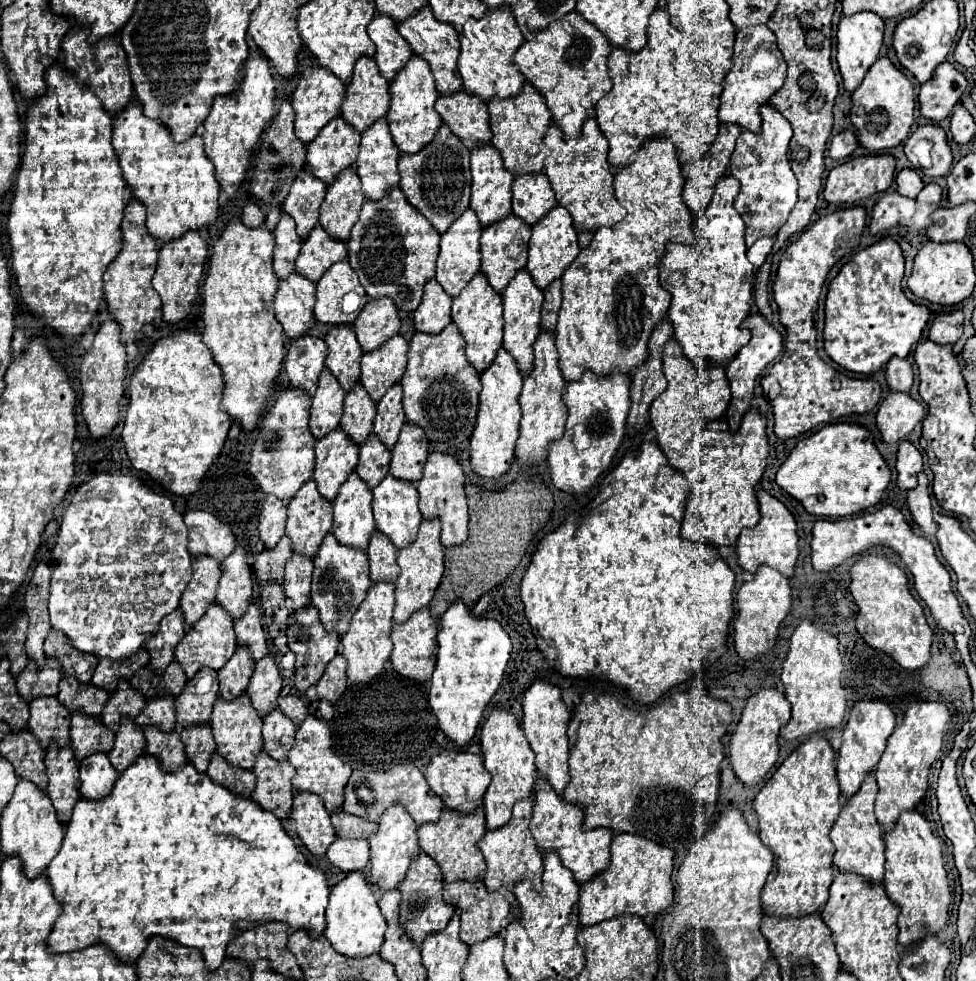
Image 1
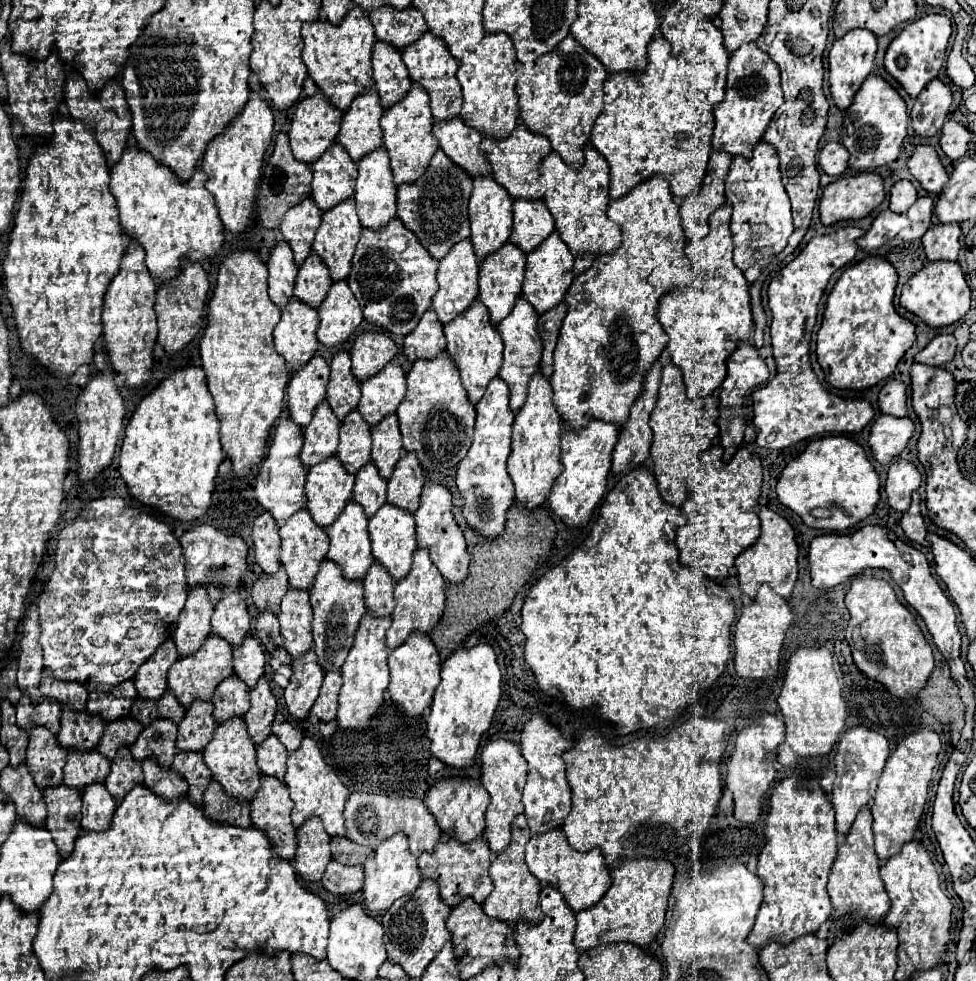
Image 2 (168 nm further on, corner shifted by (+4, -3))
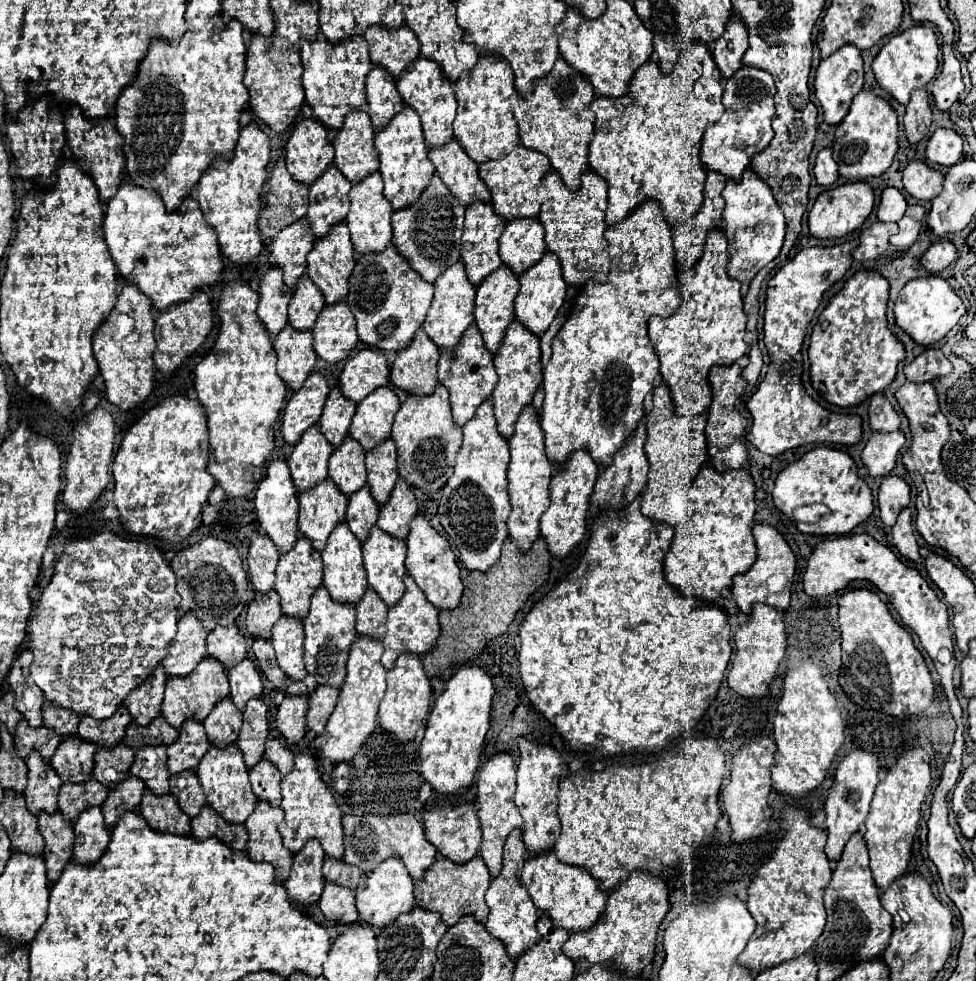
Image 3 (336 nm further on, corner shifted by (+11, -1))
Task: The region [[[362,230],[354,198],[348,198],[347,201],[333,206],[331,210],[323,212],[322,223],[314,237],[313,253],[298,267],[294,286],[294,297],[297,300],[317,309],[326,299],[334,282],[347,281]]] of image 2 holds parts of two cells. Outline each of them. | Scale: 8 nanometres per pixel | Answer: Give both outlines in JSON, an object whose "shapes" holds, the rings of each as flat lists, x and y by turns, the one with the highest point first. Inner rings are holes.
{"shapes":[[[354,198,333,206,331,210,323,212,322,223,318,228,313,242,313,254,316,254,325,267,328,267,332,282,347,281,351,272,352,260,356,246,361,238,362,225,357,216]],[[309,254,303,265,298,267,294,286,294,297,314,309,322,305,333,282,328,267,316,257]]]}

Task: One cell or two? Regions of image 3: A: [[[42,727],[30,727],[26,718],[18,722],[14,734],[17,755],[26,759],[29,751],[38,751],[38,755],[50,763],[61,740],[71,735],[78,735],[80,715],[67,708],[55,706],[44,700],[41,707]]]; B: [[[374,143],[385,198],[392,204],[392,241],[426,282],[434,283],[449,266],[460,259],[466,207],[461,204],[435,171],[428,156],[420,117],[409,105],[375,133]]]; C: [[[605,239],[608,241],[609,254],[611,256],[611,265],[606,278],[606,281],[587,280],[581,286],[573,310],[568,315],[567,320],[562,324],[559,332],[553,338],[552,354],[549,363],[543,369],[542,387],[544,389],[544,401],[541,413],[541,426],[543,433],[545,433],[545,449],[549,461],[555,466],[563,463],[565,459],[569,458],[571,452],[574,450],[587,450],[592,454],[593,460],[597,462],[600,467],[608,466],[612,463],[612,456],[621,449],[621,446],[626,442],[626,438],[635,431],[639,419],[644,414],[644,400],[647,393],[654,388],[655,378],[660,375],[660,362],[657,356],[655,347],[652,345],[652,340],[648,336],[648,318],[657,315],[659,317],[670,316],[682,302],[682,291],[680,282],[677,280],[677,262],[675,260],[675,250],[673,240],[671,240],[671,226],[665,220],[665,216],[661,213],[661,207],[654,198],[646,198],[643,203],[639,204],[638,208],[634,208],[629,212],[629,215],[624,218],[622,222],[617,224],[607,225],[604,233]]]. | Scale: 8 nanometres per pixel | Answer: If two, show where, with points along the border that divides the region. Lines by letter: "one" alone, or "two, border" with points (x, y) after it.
A: two, border (42, 725), (50, 727), (64, 738)
B: two, border (435, 171), (429, 178), (428, 184), (413, 203), (393, 211)
C: one

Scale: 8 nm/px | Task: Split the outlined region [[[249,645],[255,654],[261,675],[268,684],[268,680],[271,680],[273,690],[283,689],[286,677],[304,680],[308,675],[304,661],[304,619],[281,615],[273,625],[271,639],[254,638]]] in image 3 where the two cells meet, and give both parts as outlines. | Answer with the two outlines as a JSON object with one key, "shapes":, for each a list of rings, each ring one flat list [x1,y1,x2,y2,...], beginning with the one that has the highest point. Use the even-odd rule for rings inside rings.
{"shapes":[[[281,615,273,625,270,640,286,677,304,680,308,675,304,661,304,619]],[[254,638,251,639,249,645,251,650,253,650,253,654,255,654,258,669,260,669,260,673,263,675,265,682,269,684,268,680,271,680,271,684,273,684,271,688,273,688,273,690,283,689,286,675,277,663,271,640,266,638]]]}

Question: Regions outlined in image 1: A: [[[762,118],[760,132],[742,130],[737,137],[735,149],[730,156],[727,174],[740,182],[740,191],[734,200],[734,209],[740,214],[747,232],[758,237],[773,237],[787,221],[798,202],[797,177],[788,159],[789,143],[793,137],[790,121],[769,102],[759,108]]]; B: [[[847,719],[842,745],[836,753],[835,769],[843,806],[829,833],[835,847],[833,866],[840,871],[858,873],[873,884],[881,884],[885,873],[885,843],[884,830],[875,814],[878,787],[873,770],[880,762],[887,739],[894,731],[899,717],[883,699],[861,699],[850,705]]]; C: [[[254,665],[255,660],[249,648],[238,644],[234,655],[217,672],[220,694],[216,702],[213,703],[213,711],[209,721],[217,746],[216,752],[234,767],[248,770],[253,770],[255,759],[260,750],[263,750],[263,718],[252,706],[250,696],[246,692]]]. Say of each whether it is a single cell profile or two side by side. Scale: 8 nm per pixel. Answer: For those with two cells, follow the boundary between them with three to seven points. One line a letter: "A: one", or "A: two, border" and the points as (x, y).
A: one
B: two, border (872, 772), (868, 772), (861, 780), (859, 786), (843, 799)
C: two, border (245, 692), (231, 699), (219, 696)

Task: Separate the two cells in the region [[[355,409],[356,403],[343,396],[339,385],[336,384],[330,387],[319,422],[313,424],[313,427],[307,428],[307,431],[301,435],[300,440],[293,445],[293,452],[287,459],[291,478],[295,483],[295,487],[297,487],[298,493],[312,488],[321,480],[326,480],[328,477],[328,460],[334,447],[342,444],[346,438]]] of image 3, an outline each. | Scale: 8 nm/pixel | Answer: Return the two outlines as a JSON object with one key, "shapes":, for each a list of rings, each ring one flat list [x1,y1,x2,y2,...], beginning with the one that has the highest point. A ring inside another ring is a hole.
{"shapes":[[[339,385,330,387,318,423,322,434,332,446,342,444,346,438,355,409,356,403,343,396]],[[319,423,307,428,300,440,293,445,287,465,298,493,326,480,328,460,333,449,334,446,322,434]]]}

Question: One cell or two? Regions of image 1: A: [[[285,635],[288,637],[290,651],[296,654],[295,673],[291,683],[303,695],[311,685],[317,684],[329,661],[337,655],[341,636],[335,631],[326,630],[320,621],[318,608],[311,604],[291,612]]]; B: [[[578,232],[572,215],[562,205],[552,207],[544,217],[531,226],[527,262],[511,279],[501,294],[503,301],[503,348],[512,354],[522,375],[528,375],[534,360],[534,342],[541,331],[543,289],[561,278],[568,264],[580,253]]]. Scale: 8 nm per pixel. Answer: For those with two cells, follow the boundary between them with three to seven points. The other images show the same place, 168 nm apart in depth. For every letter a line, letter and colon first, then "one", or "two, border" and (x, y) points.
A: one
B: two, border (525, 267), (531, 279), (542, 290)

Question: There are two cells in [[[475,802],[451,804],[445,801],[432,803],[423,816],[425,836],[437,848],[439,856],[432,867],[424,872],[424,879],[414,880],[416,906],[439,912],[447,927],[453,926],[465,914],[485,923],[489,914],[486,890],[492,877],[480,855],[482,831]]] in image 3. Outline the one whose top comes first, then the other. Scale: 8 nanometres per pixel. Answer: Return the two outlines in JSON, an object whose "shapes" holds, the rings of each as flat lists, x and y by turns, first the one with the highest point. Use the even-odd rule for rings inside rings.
{"shapes":[[[445,801,432,803,432,806,423,816,425,836,429,842,437,848,439,856,449,860,462,863,480,855,480,844,482,842,482,831,475,802,451,804]],[[481,855,474,856,471,860,462,863,438,856,432,867,424,872,424,879,414,880,416,906,439,912,447,927,453,926,461,917,465,917,465,914,475,916,475,919,485,923,489,914,486,890,491,880,489,868,486,867]]]}

